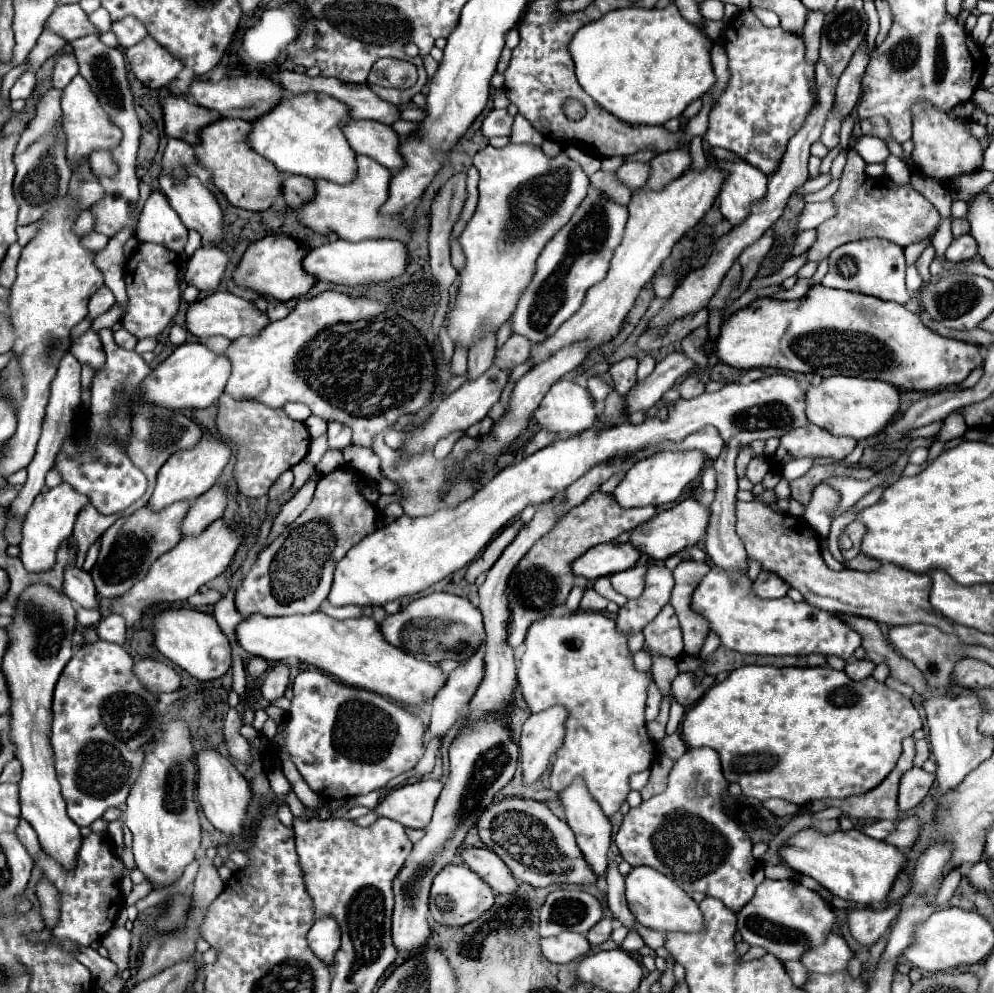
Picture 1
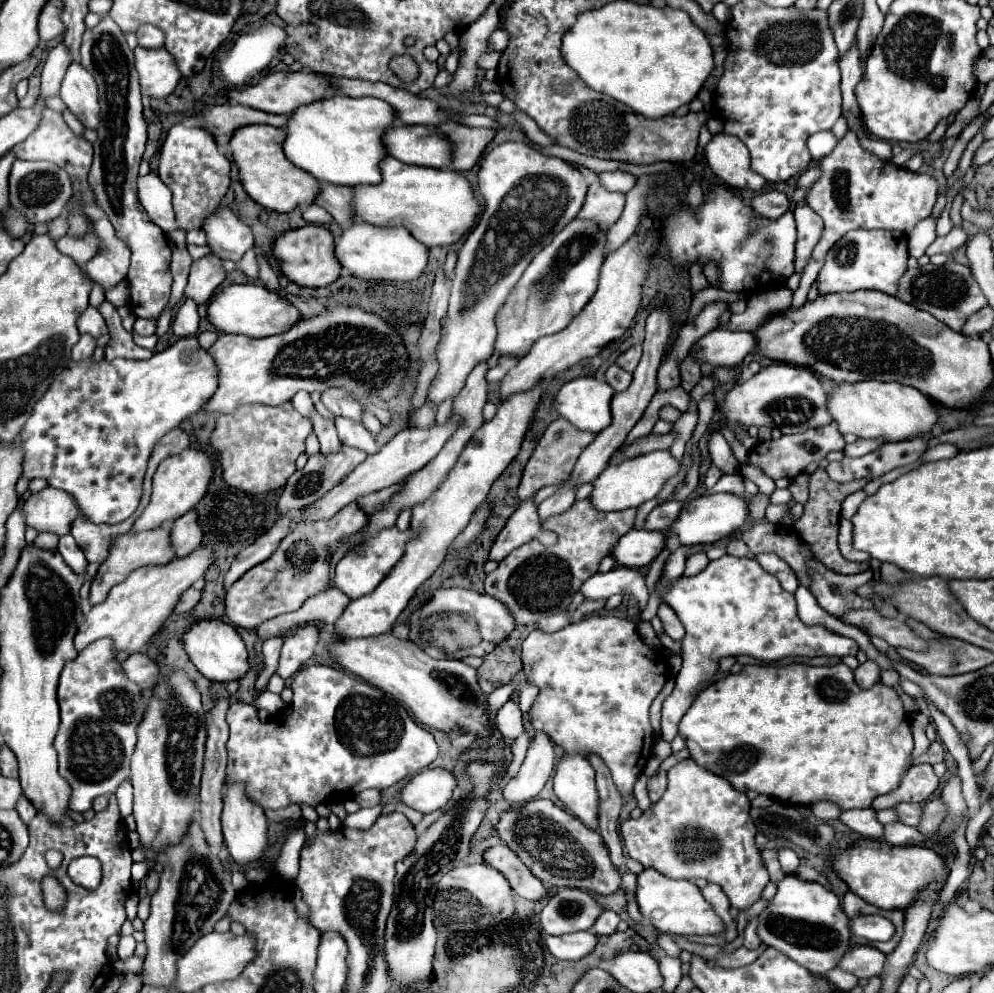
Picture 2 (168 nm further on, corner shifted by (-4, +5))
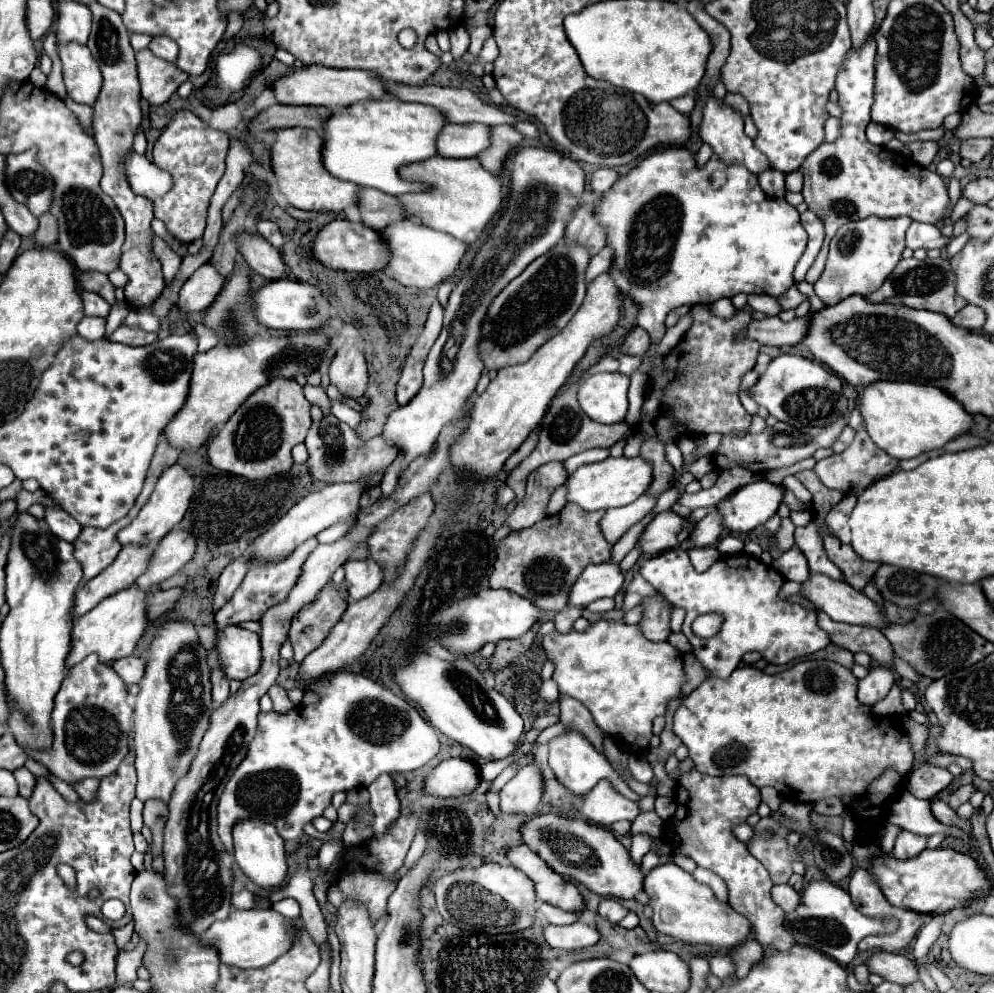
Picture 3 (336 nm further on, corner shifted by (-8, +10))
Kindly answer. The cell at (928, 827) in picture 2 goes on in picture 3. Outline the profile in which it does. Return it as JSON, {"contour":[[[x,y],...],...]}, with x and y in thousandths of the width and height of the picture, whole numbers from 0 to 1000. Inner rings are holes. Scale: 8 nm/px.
{"contour":[[[979,790],[967,792],[967,794],[963,794],[963,796],[961,796],[961,798],[955,802],[955,806],[953,806],[953,808],[955,808],[955,810],[961,814],[961,816],[963,816],[963,814],[965,814],[969,808],[973,808],[973,806],[977,804],[977,800],[979,800],[979,798],[981,798],[981,792],[979,792]]]}

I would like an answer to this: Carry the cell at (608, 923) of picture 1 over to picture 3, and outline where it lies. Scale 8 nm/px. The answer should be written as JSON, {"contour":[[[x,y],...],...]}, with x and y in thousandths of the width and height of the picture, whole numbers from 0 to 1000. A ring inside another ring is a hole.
{"contour":[[[607,904],[607,906],[603,908],[601,920],[603,920],[605,924],[617,928],[617,931],[623,931],[623,928],[629,924],[631,914],[629,914],[623,906],[619,906],[619,904]]]}

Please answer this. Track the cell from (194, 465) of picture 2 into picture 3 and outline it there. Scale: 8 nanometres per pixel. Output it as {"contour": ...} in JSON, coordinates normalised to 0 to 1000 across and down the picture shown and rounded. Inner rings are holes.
{"contour":[[[174,467],[172,471],[168,471],[168,475],[164,475],[164,479],[160,481],[160,487],[156,489],[156,495],[152,497],[148,508],[142,512],[138,522],[130,530],[120,534],[118,544],[124,550],[128,550],[128,548],[156,548],[156,546],[160,546],[170,534],[174,534],[184,524],[184,520],[186,520],[186,516],[190,512],[192,499],[194,499],[192,481],[188,479],[188,475],[182,475],[180,467]]]}

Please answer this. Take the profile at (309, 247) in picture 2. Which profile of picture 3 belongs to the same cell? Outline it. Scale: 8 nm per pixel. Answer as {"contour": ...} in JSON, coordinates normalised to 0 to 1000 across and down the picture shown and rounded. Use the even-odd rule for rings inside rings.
{"contour":[[[335,222],[331,224],[317,240],[313,248],[313,258],[323,262],[323,266],[347,272],[347,274],[379,274],[387,272],[391,264],[391,252],[381,238],[379,232],[371,230],[365,224],[351,224],[351,222]]]}

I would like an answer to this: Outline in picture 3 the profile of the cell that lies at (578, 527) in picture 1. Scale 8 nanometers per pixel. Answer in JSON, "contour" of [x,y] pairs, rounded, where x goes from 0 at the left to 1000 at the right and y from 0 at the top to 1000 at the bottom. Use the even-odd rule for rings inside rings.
{"contour":[[[570,508],[564,516],[546,522],[542,528],[522,534],[522,536],[512,536],[500,554],[500,564],[496,570],[494,578],[494,592],[510,592],[516,594],[518,598],[532,602],[536,608],[540,608],[544,614],[556,614],[562,616],[570,610],[570,594],[574,594],[574,588],[580,584],[582,576],[587,576],[589,570],[593,568],[607,568],[615,562],[615,548],[607,542],[603,534],[603,524],[607,522],[609,516],[587,516],[585,512],[578,512],[578,508]]]}

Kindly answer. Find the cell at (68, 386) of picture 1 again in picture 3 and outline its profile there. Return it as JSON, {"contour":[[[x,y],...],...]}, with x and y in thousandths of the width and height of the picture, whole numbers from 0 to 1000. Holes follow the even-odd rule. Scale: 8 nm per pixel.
{"contour":[[[86,318],[79,328],[77,328],[79,336],[86,340],[86,342],[100,342],[106,338],[106,320],[100,320],[100,318]]]}

